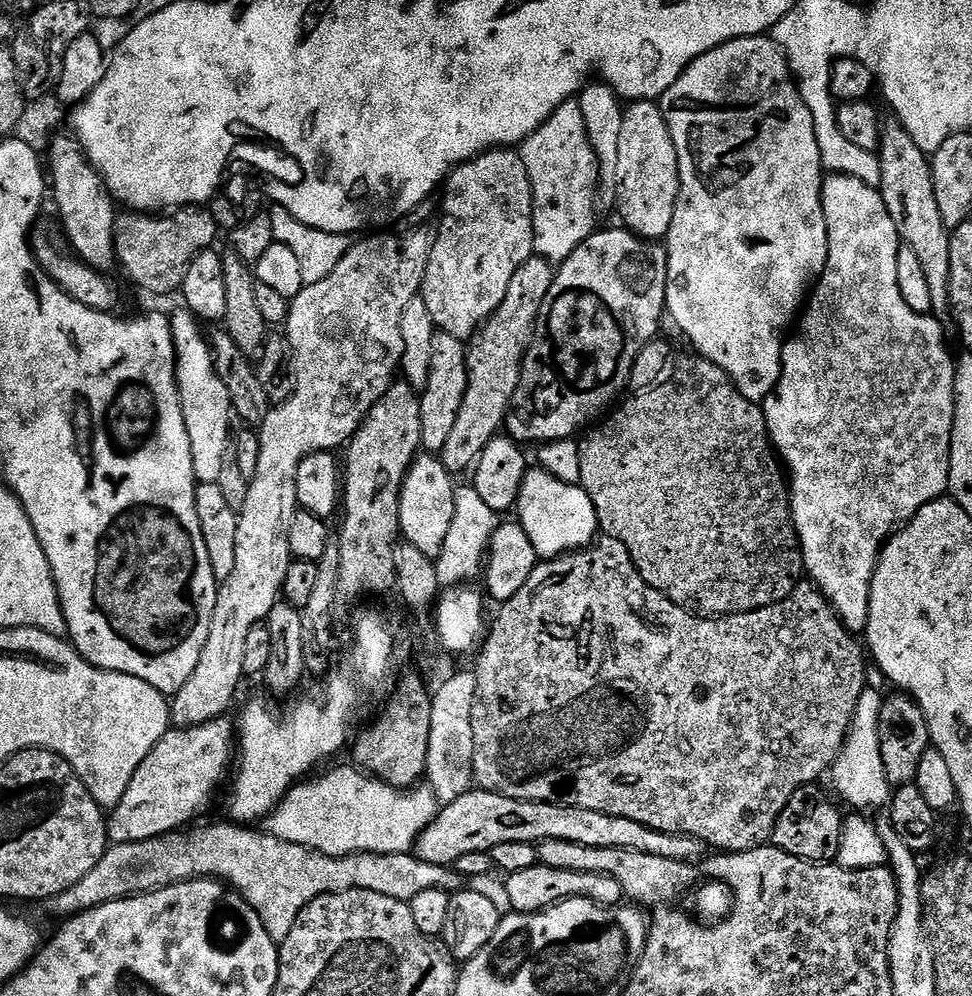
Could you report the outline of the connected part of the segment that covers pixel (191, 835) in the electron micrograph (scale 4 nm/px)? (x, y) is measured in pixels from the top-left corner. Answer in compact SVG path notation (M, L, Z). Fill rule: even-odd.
M236 822L228 824L212 824L209 828L200 828L197 832L185 831L183 834L157 836L154 840L142 840L133 844L112 844L103 858L70 890L52 897L50 907L60 918L77 916L80 912L88 912L91 908L102 906L111 900L122 900L126 896L142 892L154 892L157 888L168 888L172 884L184 884L187 880L203 880L211 878L223 882L240 891L240 896L249 904L251 911L262 922L266 934L277 942L282 942L290 934L298 914L314 902L314 898L325 896L331 892L345 892L361 888L382 894L386 898L411 901L421 887L422 881L407 868L407 855L378 856L375 852L362 852L354 856L327 856L315 852L301 844L291 844L274 835L255 832L255 827L241 826Z

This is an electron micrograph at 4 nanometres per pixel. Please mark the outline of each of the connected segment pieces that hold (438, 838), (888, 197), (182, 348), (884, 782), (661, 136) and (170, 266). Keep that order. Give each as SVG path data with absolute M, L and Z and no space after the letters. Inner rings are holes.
M473 790L462 795L462 798L454 802L452 805L443 805L437 811L433 820L428 824L427 830L420 835L418 841L418 852L420 848L420 856L428 863L428 866L455 866L458 858L462 858L462 854L474 854L475 852L491 853L492 849L500 844L513 844L514 842L522 842L523 844L539 845L541 842L550 840L561 840L562 842L570 842L571 844L581 844L584 848L625 848L631 852L644 852L647 856L657 856L658 858L674 858L675 860L682 860L685 862L695 861L696 855L702 849L701 841L696 840L692 836L672 836L669 832L656 832L653 828L642 826L638 822L634 822L630 818L618 818L610 814L602 814L594 810L582 810L581 808L561 808L558 804L543 804L542 802L534 802L533 800L515 800L514 798L506 798L502 794L494 794L493 792L485 792L483 790Z
M899 122L883 129L878 155L882 168L882 180L878 187L886 202L888 213L908 237L912 236L910 246L922 262L927 285L935 303L947 303L951 299L950 250L951 235L941 220L937 198L933 192L931 163L927 153L916 146L910 134Z
M180 331L175 333L175 338L178 355L176 384L180 388L180 405L188 431L188 444L192 447L194 468L201 477L212 478L221 471L220 451L228 444L228 423L234 420L233 390L217 372L207 339L199 340L192 332Z
M872 686L865 687L856 703L848 736L844 739L844 749L840 751L836 763L830 769L830 777L832 776L832 784L836 787L837 794L852 810L880 808L883 804L885 807L890 800L890 785L887 772L883 768L882 750L879 748L879 720L884 703Z
M633 101L624 112L618 143L617 181L614 204L624 218L623 225L641 239L656 242L667 237L673 222L677 196L680 193L680 171L678 170L677 148L670 138L664 114L655 101Z
M185 205L163 214L126 212L117 217L117 259L146 291L157 292L160 296L179 293L194 258L209 251L210 244L204 240L214 237L219 230L211 209L201 205Z

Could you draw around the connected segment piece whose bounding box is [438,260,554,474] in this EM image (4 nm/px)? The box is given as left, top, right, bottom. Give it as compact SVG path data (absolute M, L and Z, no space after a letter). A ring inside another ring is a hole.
M547 260L543 264L536 264L536 268L540 268L540 272L536 272L536 280L532 280L532 272L524 272L524 276L514 274L508 287L512 296L506 294L500 309L483 325L482 334L488 337L488 356L474 356L468 352L472 357L472 368L468 371L468 389L465 391L454 430L451 431L445 448L438 453L448 472L459 474L467 468L469 471L475 465L484 447L503 429L500 427L504 424L504 415L507 414L516 392L518 396L518 389L522 384L526 341L534 332L528 324L536 327L540 315L536 300L547 298L548 293L544 288L548 291L552 289L554 275L553 265ZM524 280L528 280L528 284L524 284Z

